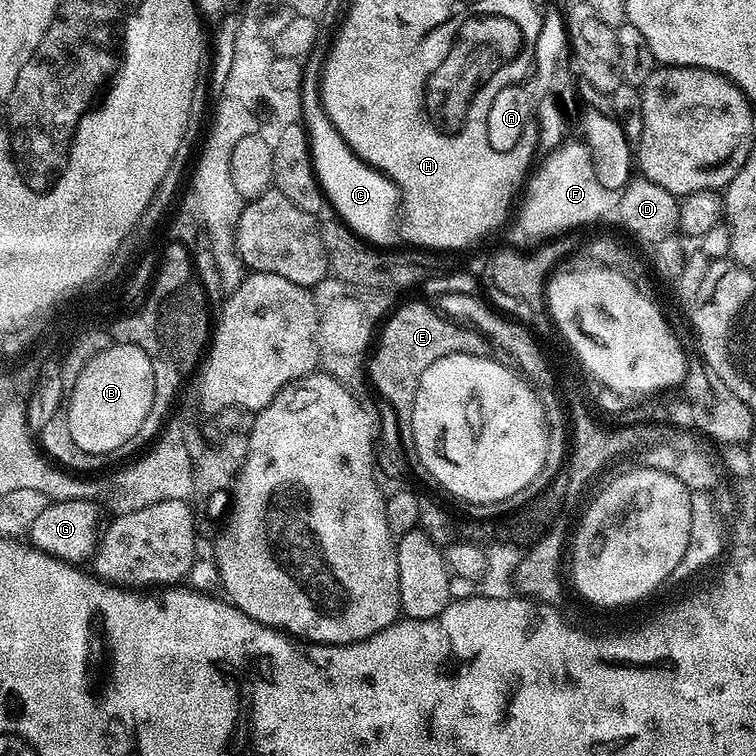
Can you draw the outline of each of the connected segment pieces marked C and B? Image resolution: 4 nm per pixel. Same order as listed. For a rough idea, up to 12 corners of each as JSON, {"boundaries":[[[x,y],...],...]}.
{"boundaries":[[[329,41],[303,61],[301,121],[322,193],[376,248],[399,241],[400,192],[358,159],[320,97]],[[146,350],[87,357],[66,396],[75,445],[124,450],[154,400]]]}

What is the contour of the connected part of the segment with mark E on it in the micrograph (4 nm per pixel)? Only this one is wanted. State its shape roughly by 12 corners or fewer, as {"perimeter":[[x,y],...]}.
{"perimeter":[[420,300],[383,321],[366,364],[396,404],[412,458],[422,374],[450,354],[487,356],[482,333]]}

